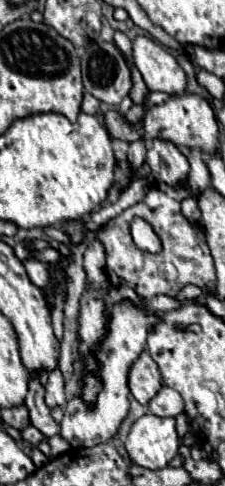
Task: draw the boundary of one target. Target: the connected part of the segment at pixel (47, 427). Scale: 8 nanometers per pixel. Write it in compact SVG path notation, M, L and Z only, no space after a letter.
M29 373L29 391L25 397L25 405L31 413L31 425L37 427L43 435L53 437L53 435L59 435L59 423L53 421L51 409L43 401L43 393L45 389L39 383L39 377L35 373Z

